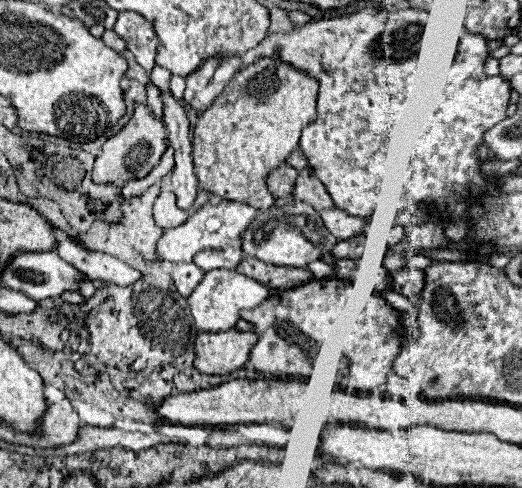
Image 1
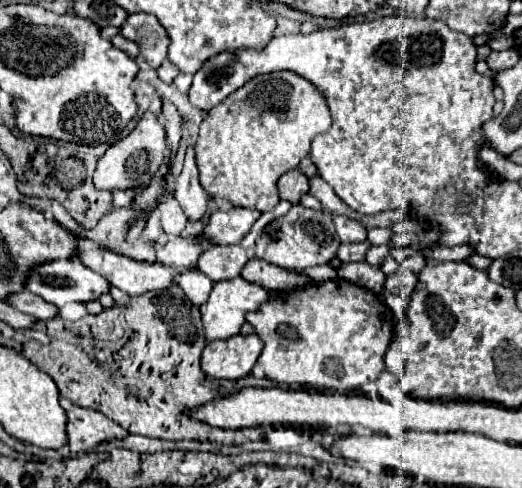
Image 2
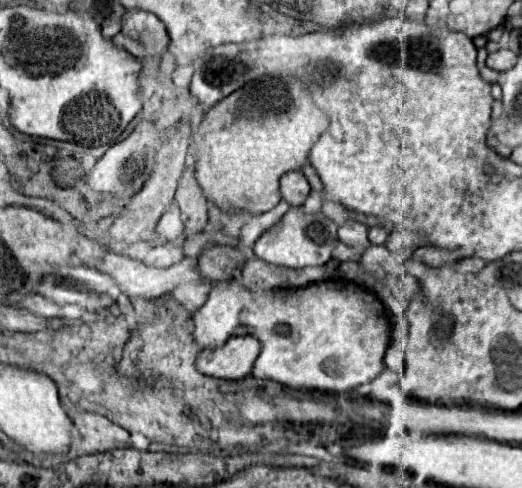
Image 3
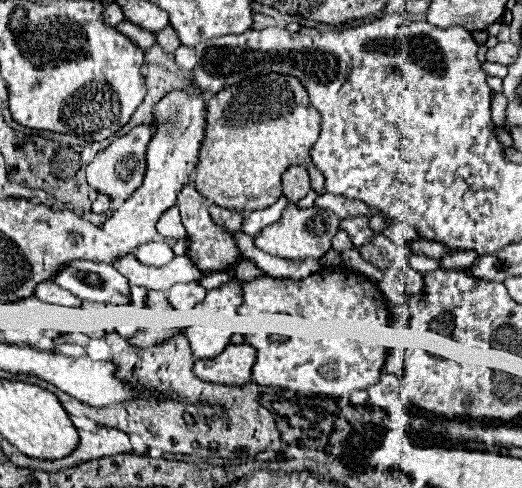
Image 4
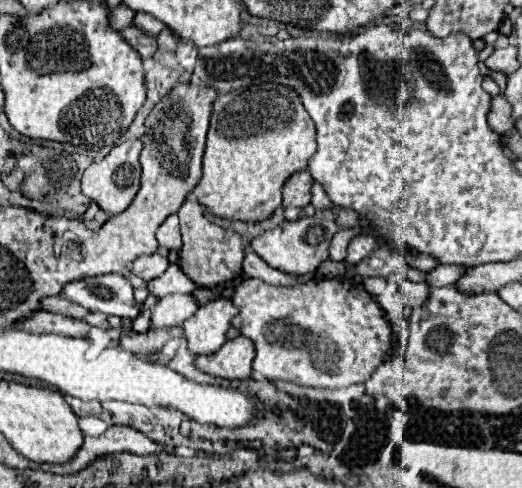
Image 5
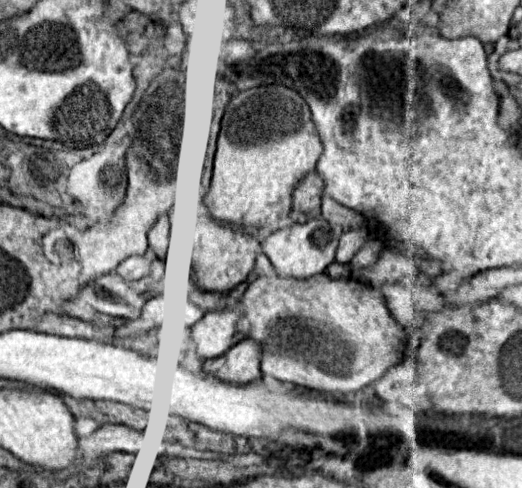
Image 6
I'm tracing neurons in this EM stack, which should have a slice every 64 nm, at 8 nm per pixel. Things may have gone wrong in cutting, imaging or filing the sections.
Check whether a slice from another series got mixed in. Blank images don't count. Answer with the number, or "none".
none

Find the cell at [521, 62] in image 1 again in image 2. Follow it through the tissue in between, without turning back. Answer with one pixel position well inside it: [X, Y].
[498, 61]

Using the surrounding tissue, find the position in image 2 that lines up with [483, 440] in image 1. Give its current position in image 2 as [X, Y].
[480, 439]

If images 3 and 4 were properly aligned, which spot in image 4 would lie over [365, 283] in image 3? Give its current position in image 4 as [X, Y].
[366, 273]

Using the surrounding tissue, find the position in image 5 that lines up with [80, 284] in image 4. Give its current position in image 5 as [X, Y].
[79, 295]

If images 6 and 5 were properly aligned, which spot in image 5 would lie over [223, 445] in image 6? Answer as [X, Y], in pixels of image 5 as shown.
[214, 443]

